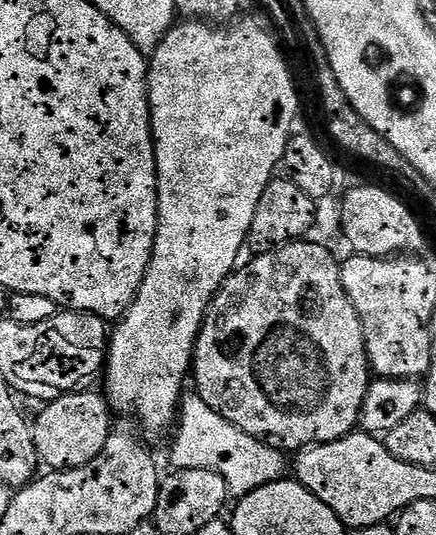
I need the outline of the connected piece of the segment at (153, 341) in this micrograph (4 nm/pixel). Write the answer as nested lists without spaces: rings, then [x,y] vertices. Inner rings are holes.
[[[183,20],[172,26],[171,30],[161,40],[161,44],[150,55],[147,67],[147,99],[151,105],[151,139],[155,141],[155,167],[159,181],[159,227],[153,244],[153,252],[149,260],[149,268],[143,277],[141,288],[133,300],[133,304],[122,318],[118,319],[116,330],[109,334],[109,345],[106,349],[105,374],[107,372],[108,399],[119,398],[123,406],[132,406],[139,413],[139,418],[147,426],[167,426],[176,421],[180,409],[180,399],[185,393],[183,381],[188,381],[193,370],[195,343],[199,341],[199,332],[203,328],[203,320],[207,310],[215,299],[215,294],[223,282],[236,269],[240,261],[239,253],[247,245],[247,233],[253,222],[258,201],[266,186],[276,177],[277,167],[283,161],[283,153],[287,140],[293,133],[291,125],[295,122],[295,113],[299,110],[299,94],[295,91],[295,82],[291,79],[291,70],[283,59],[277,43],[271,39],[267,30],[262,30],[255,22],[232,21],[227,25],[208,24],[203,20]]]

